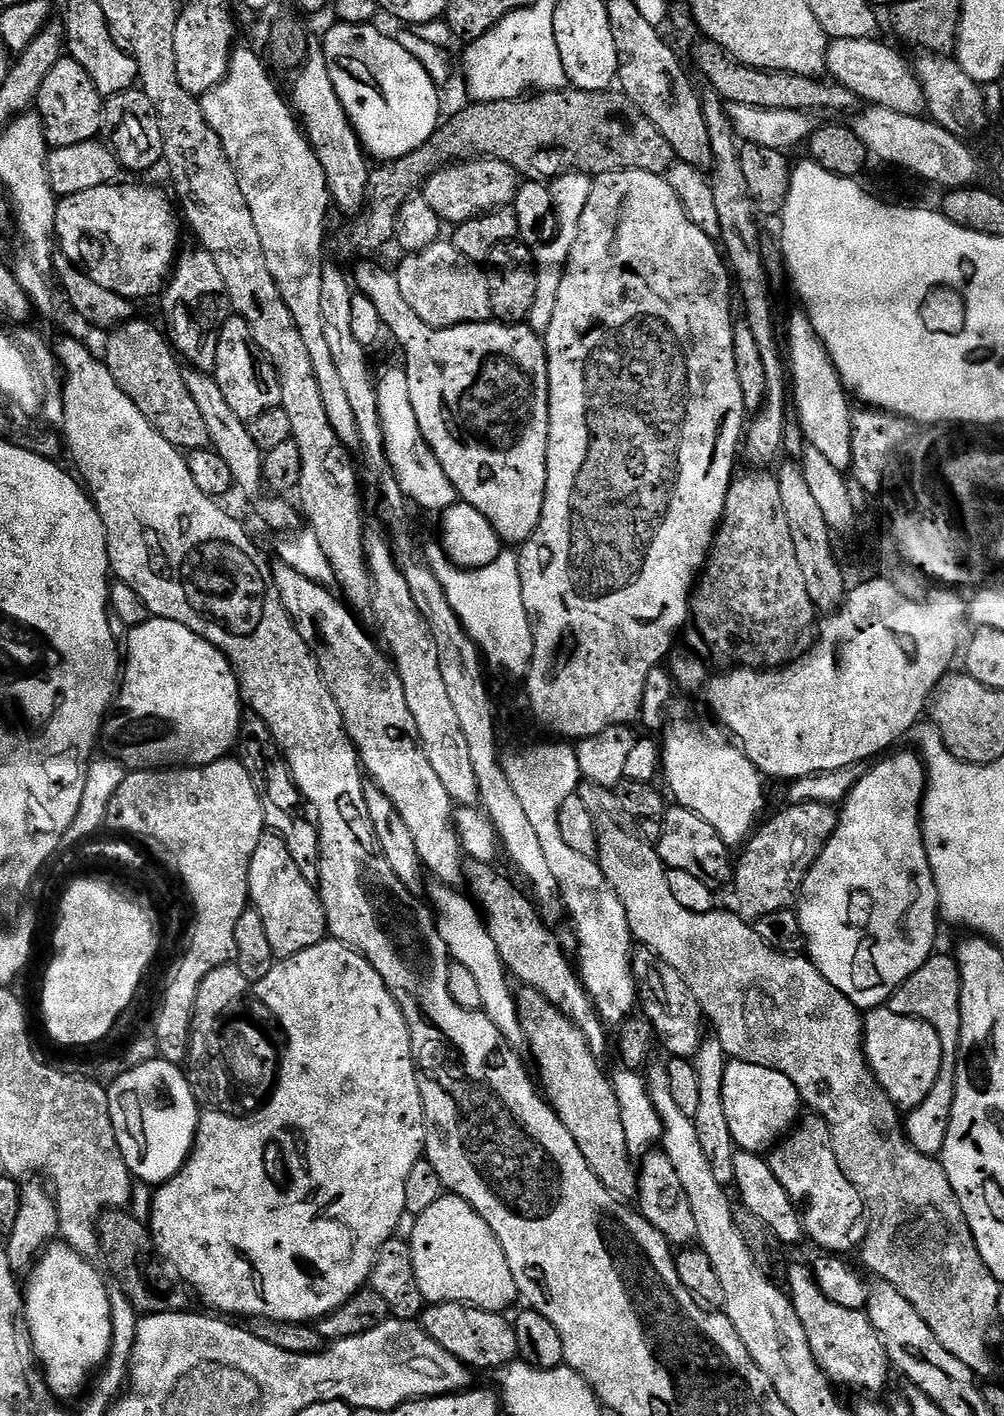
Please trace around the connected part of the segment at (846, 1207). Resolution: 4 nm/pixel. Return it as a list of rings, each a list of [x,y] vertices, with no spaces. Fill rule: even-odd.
[[[815,1114],[806,1116],[789,1131],[783,1143],[771,1149],[767,1162],[770,1170],[774,1170],[774,1178],[778,1178],[782,1186],[786,1186],[793,1200],[808,1200],[808,1205],[803,1205],[802,1208],[807,1239],[824,1248],[820,1250],[825,1253],[846,1254],[844,1252],[852,1248],[852,1231],[865,1215],[864,1203],[858,1190],[848,1181],[846,1174],[842,1174],[834,1158],[832,1139],[826,1121]]]

